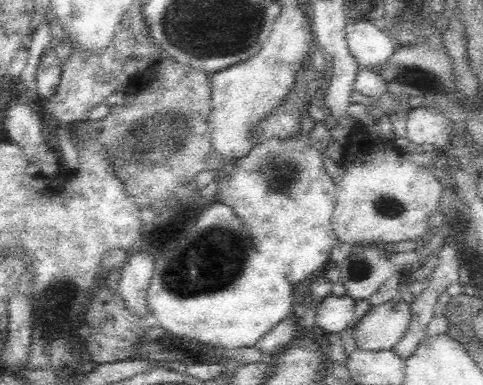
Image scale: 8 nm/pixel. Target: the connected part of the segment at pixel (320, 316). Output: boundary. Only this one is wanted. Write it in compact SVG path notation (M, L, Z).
M330 295L327 296L318 308L314 309L316 313L315 324L328 334L336 334L348 328L354 320L355 300L348 295Z

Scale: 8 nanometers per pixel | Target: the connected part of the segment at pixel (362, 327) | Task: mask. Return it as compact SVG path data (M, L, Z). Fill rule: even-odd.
M399 298L392 299L380 306L372 305L366 315L356 323L352 337L359 349L392 350L410 322L409 304Z

